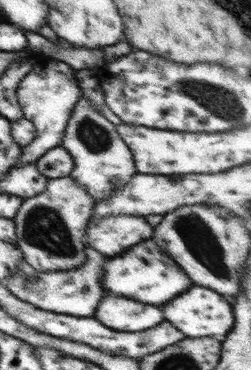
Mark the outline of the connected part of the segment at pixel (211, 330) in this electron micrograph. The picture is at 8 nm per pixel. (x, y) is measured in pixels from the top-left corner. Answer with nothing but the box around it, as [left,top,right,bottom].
[163,286,233,342]

